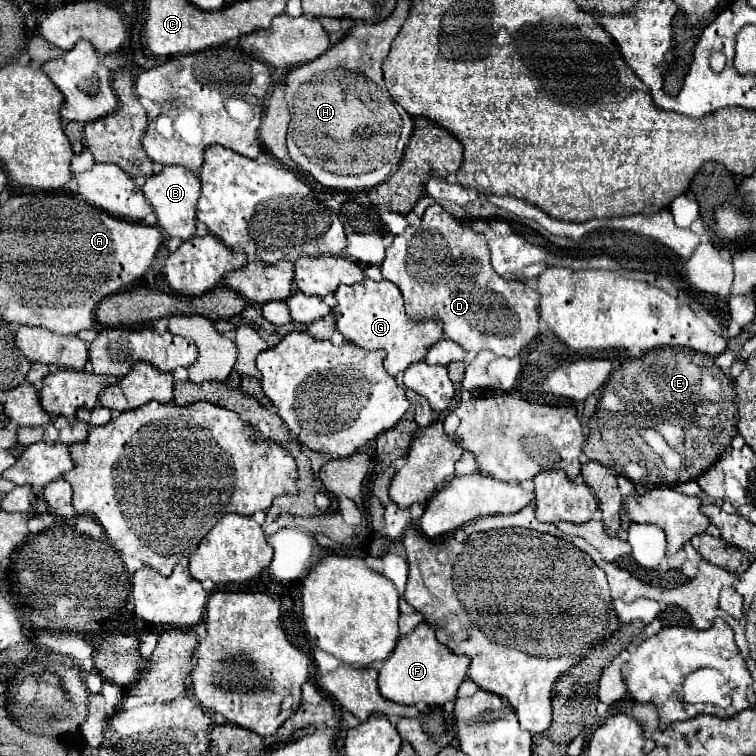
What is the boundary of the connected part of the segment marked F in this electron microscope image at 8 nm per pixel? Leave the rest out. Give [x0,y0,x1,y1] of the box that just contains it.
[378,621,470,709]

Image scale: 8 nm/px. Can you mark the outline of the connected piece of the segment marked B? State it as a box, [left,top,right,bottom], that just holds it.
[142,167,200,241]

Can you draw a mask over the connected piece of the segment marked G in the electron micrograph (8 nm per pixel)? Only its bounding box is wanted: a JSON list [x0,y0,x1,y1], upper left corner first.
[334,277,444,375]

